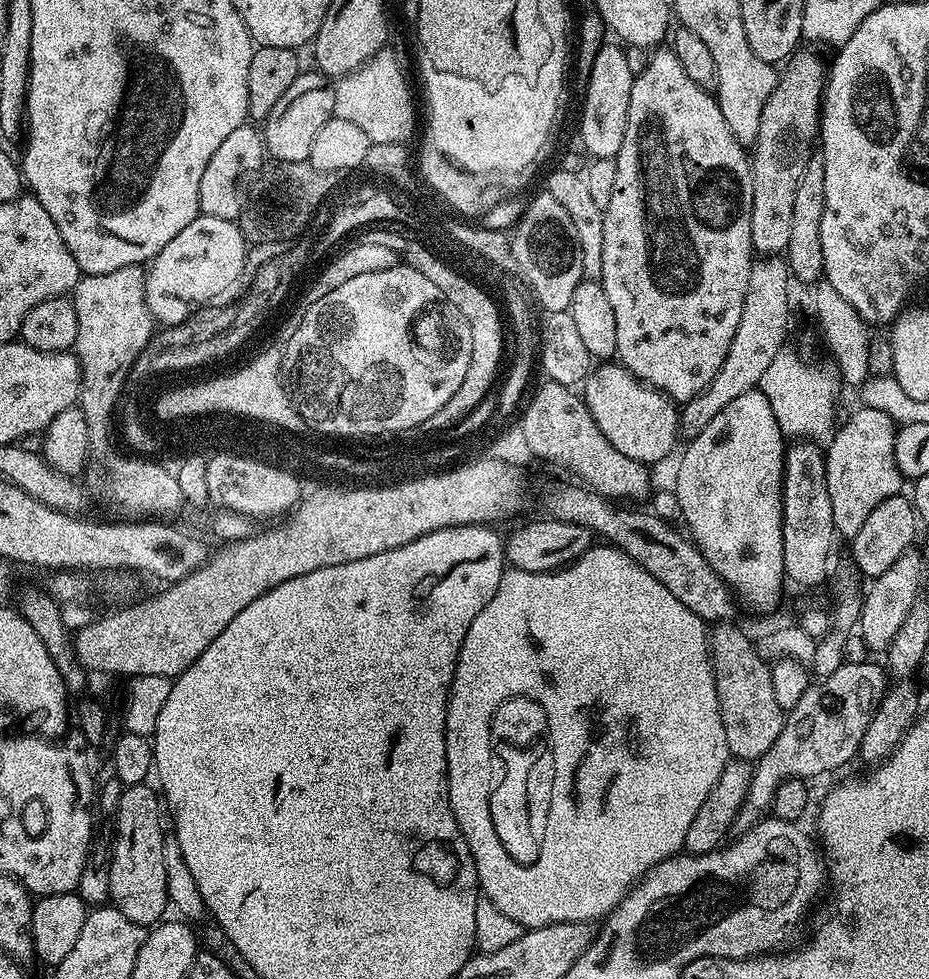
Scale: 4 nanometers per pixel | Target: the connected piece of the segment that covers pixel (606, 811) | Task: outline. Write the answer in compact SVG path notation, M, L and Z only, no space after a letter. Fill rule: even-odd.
M593 546L588 551L583 552L577 560L571 564L557 568L554 572L523 572L517 568L509 567L504 573L504 577L498 582L498 590L494 590L494 598L478 610L478 618L470 622L470 630L466 630L466 638L460 647L460 657L456 663L456 672L452 676L452 691L448 694L448 709L446 710L446 730L442 735L446 738L446 762L448 763L448 797L450 798L450 810L454 814L454 822L458 822L458 830L462 830L462 838L466 838L466 846L470 846L470 858L474 858L474 870L478 874L480 891L482 896L502 910L509 918L523 926L525 930L541 928L547 924L569 924L570 922L603 921L608 913L612 912L622 902L622 898L632 889L637 880L642 879L647 872L658 862L669 860L683 849L686 830L690 830L690 822L694 822L694 817L698 815L698 809L706 798L710 798L710 790L722 778L722 770L728 765L730 753L726 742L726 730L722 726L722 714L718 706L718 690L716 689L716 678L712 673L712 661L710 659L710 636L706 631L705 621L700 619L694 610L682 606L658 578L654 578L634 558L627 556L621 548L615 546ZM612 644L620 644L620 776L608 776L608 656L600 656L596 648L612 648Z

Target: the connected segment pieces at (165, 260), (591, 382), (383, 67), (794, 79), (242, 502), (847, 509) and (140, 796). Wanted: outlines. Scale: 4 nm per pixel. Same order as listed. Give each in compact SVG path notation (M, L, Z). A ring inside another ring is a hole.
M199 215L147 265L144 273L144 301L157 325L181 324L194 313L225 299L224 292L241 283L245 244L235 220Z
M604 362L593 367L592 375L582 385L584 405L590 410L598 430L606 434L614 450L638 462L655 466L672 452L678 441L680 414L677 405L650 384L643 383L619 362Z
M388 51L377 52L362 67L335 81L334 115L346 118L346 122L354 122L354 126L361 128L371 143L403 144L410 141L416 128L416 108L412 105L408 80L395 54Z
M797 51L787 61L785 72L779 73L776 89L766 100L762 108L762 126L758 128L758 138L751 153L752 177L754 178L754 206L750 214L750 238L752 247L761 257L767 258L783 253L790 242L790 222L794 222L794 193L798 191L798 182L808 165L808 159L814 154L814 145L820 131L820 114L826 83L826 64L812 52Z
M220 457L212 461L212 466L206 470L206 490L208 499L217 509L242 514L249 518L256 516L274 516L278 512L287 513L295 509L296 484L292 477L276 472L268 466L262 466L262 462L249 463L247 460L232 459L232 457Z
M858 407L848 421L833 431L826 444L825 474L829 487L835 531L851 538L862 530L862 522L886 498L901 491L902 477L898 462L894 462L894 438L898 425L881 410ZM844 424L844 425L843 425Z
M143 783L123 789L114 815L116 844L114 840L107 867L110 870L110 900L114 907L126 914L130 922L152 926L165 915L164 911L169 911L170 905L166 870L162 866L162 846L166 835L164 824L160 821L162 800L155 787L148 787L147 783Z

